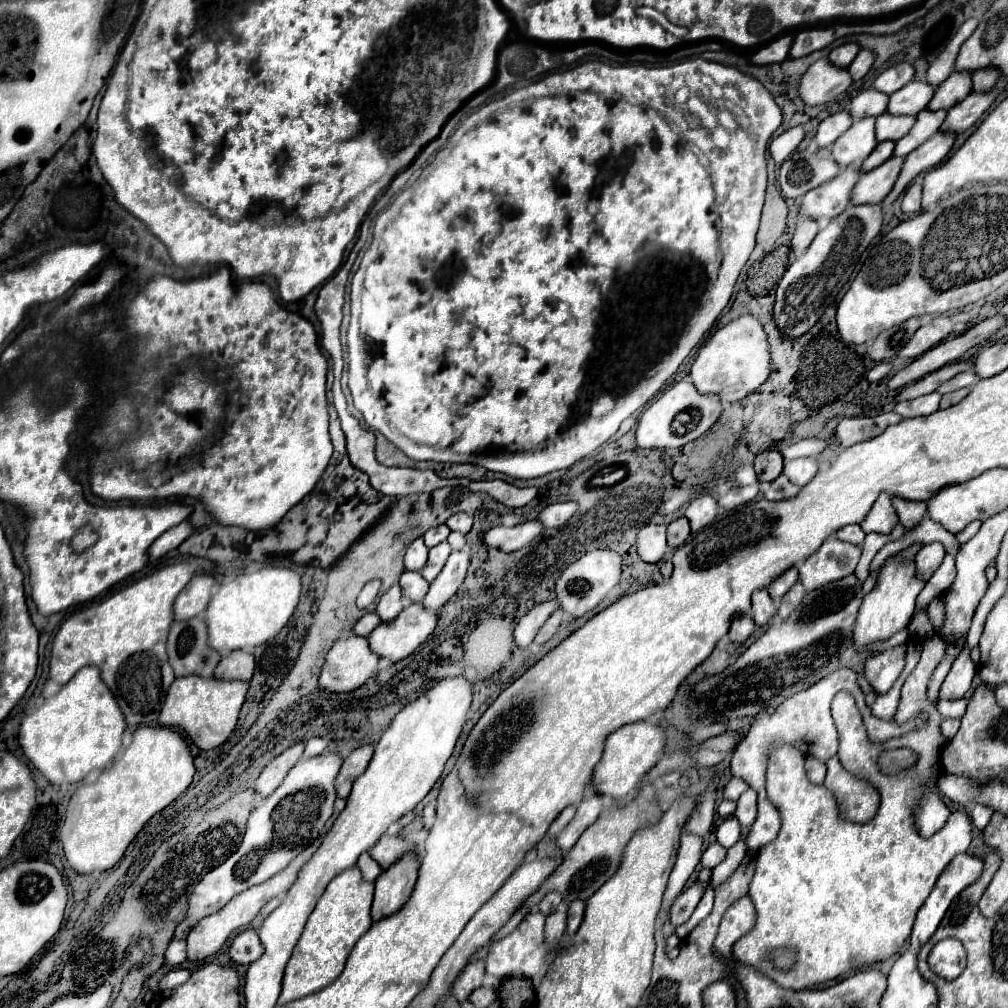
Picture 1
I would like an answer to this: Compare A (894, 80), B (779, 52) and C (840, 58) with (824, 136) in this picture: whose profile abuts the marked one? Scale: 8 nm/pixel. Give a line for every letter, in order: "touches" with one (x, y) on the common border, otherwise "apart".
A: apart
B: apart
C: apart

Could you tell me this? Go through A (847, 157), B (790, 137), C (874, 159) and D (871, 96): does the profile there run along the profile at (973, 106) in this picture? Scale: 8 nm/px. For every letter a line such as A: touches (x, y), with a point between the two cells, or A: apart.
A: apart
B: apart
C: apart
D: apart

